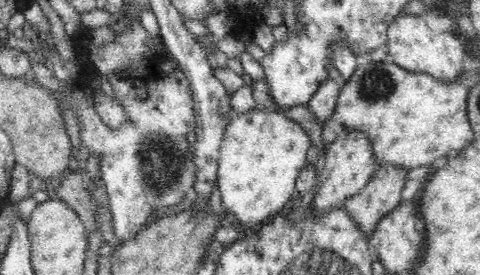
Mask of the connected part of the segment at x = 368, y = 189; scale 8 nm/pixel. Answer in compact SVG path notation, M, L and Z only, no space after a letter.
M382 165L361 191L343 202L348 215L367 238L372 236L381 218L401 203L408 171L398 165Z

